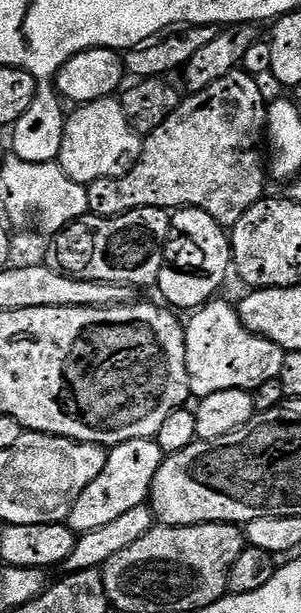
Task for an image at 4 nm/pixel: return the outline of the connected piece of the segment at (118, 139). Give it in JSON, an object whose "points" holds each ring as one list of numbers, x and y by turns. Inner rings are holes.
{"points":[[118,98,98,99,92,103,85,103,74,108,75,112,66,116,67,124,61,141,61,153,57,160,61,169,73,181,84,185,96,183,98,179,119,179,127,175,135,168,135,162,139,160,139,154,143,148,143,139,129,125,129,121,123,112,123,104]]}

